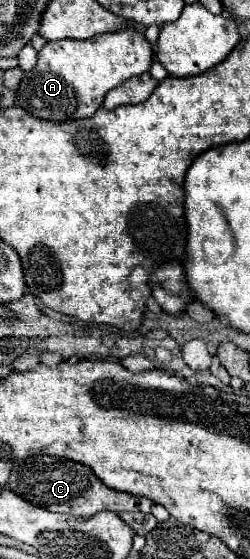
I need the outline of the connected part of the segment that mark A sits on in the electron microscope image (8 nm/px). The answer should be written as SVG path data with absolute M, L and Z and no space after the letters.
M127 21L121 31L103 33L101 37L93 39L61 39L61 41L49 41L37 55L35 73L25 73L17 87L17 105L25 107L31 115L47 121L71 121L71 119L83 119L91 117L103 103L103 97L109 89L121 85L129 77L141 75L149 71L153 63L153 47L149 39L145 37L145 29L141 25L135 25L133 21Z

